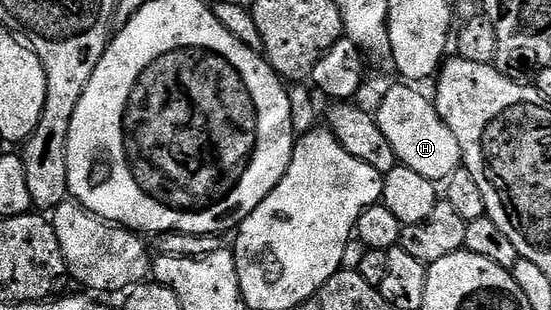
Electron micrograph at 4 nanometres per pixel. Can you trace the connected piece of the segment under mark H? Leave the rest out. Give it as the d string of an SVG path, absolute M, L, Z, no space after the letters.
M409 84L400 85L391 87L375 109L379 132L386 137L400 165L411 168L411 172L419 172L419 176L435 184L444 183L462 165L459 140L455 140L451 128L447 128L437 114L436 105L417 91L420 89Z

